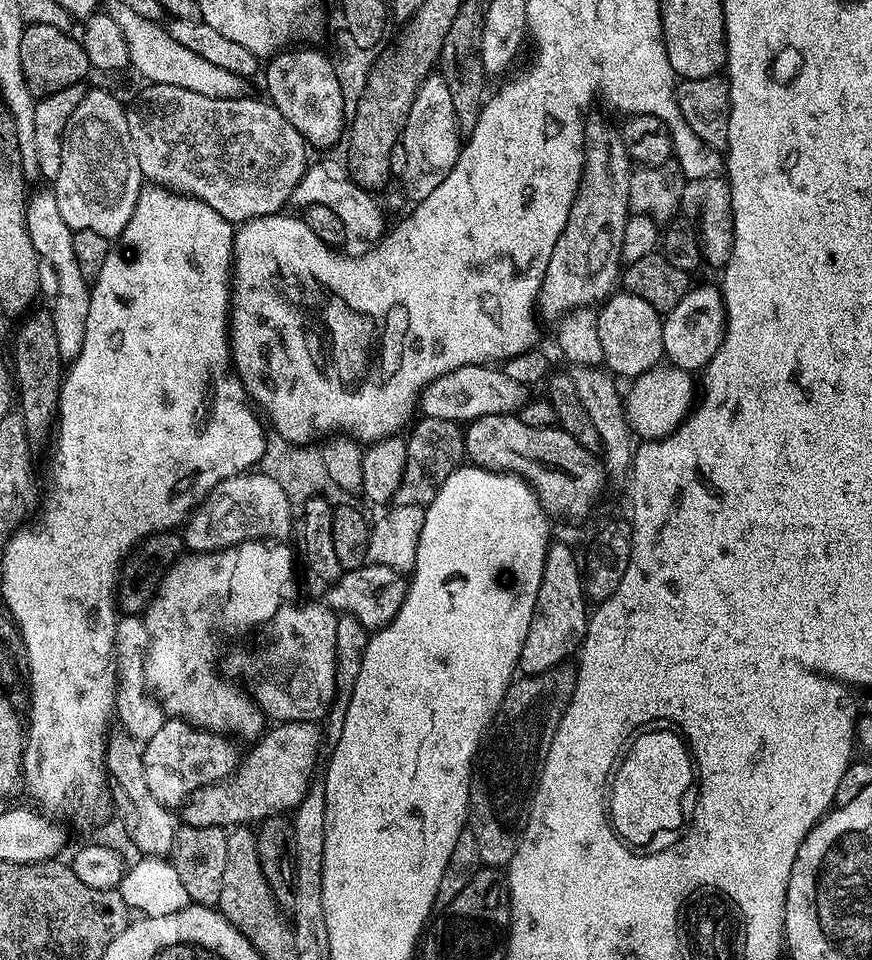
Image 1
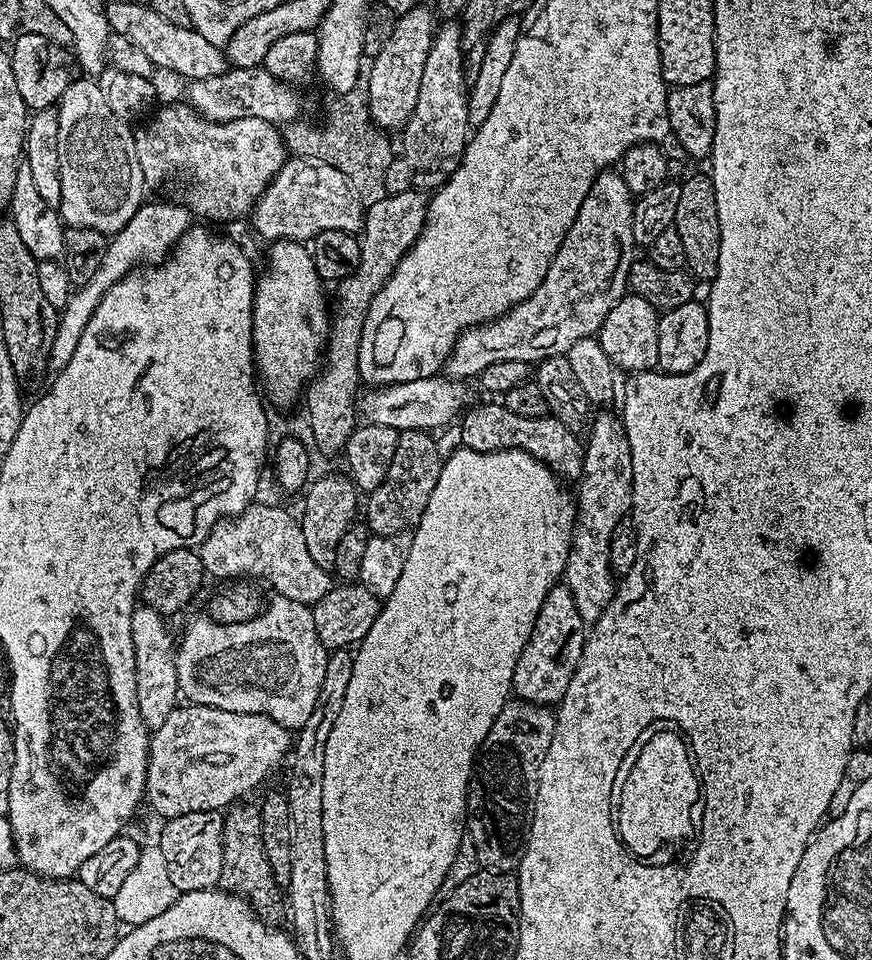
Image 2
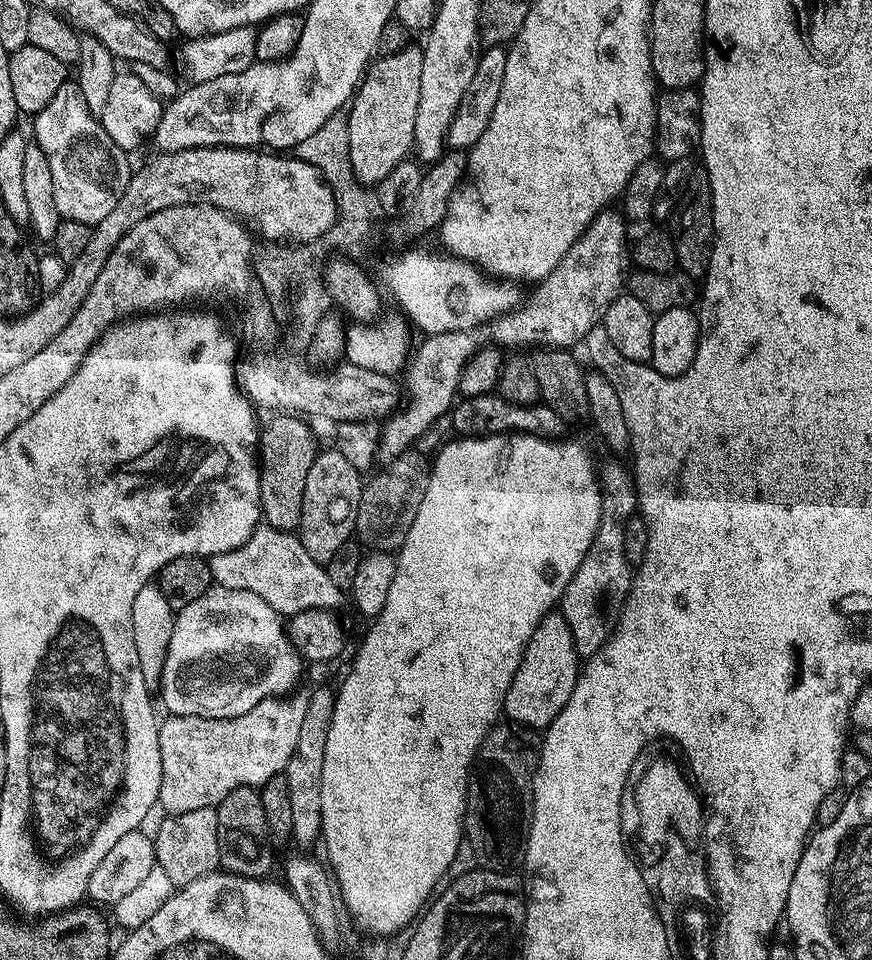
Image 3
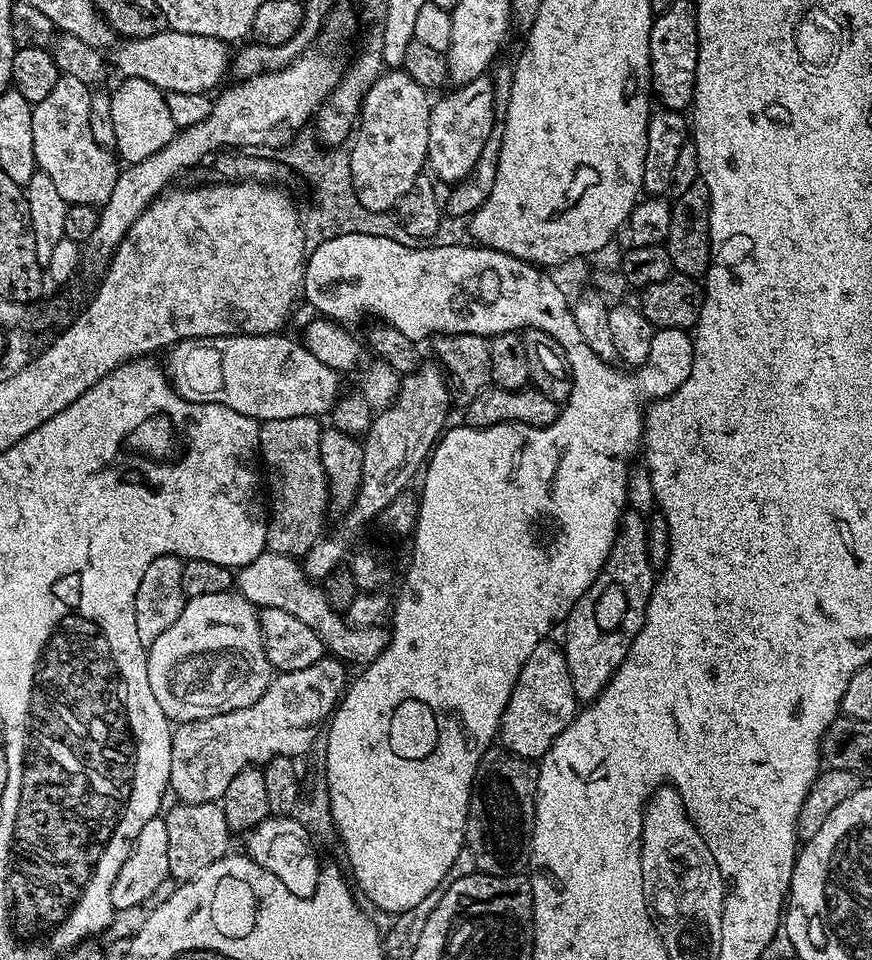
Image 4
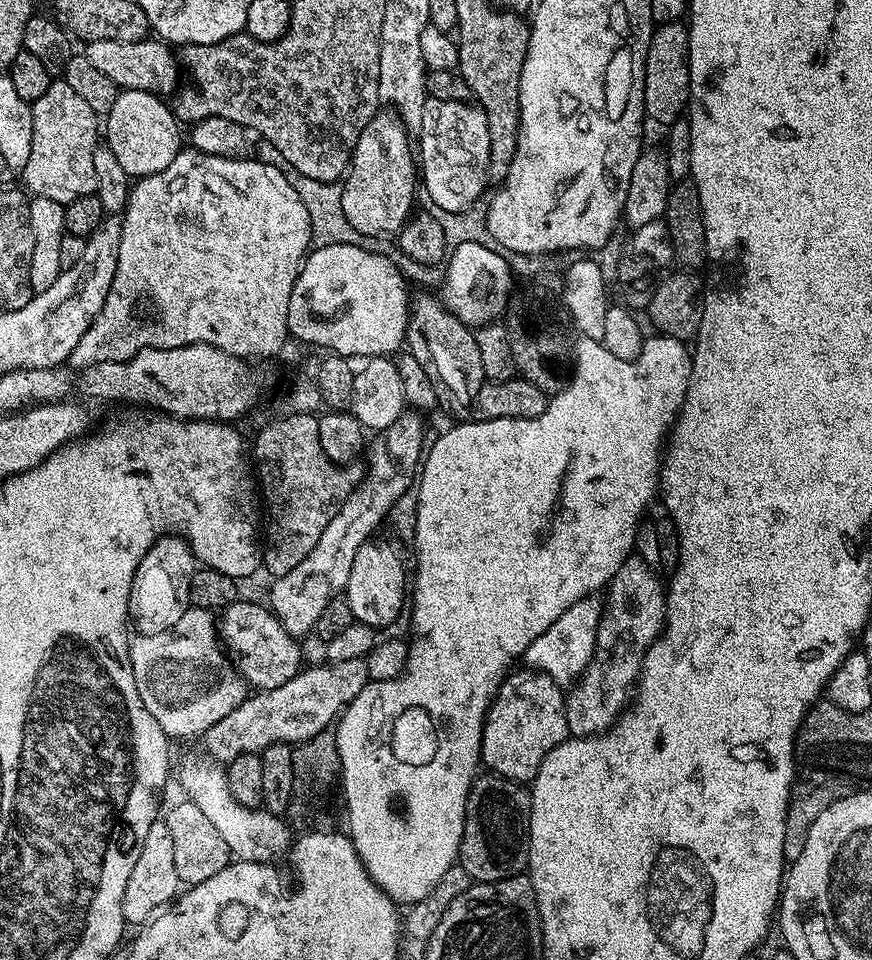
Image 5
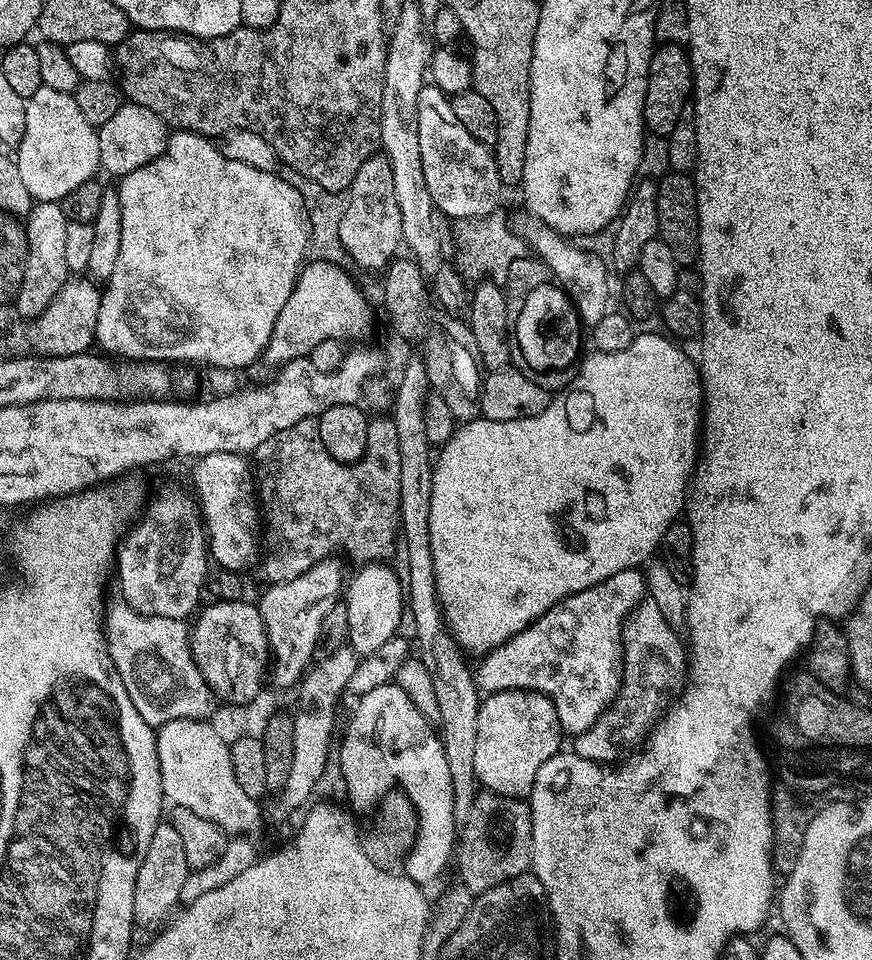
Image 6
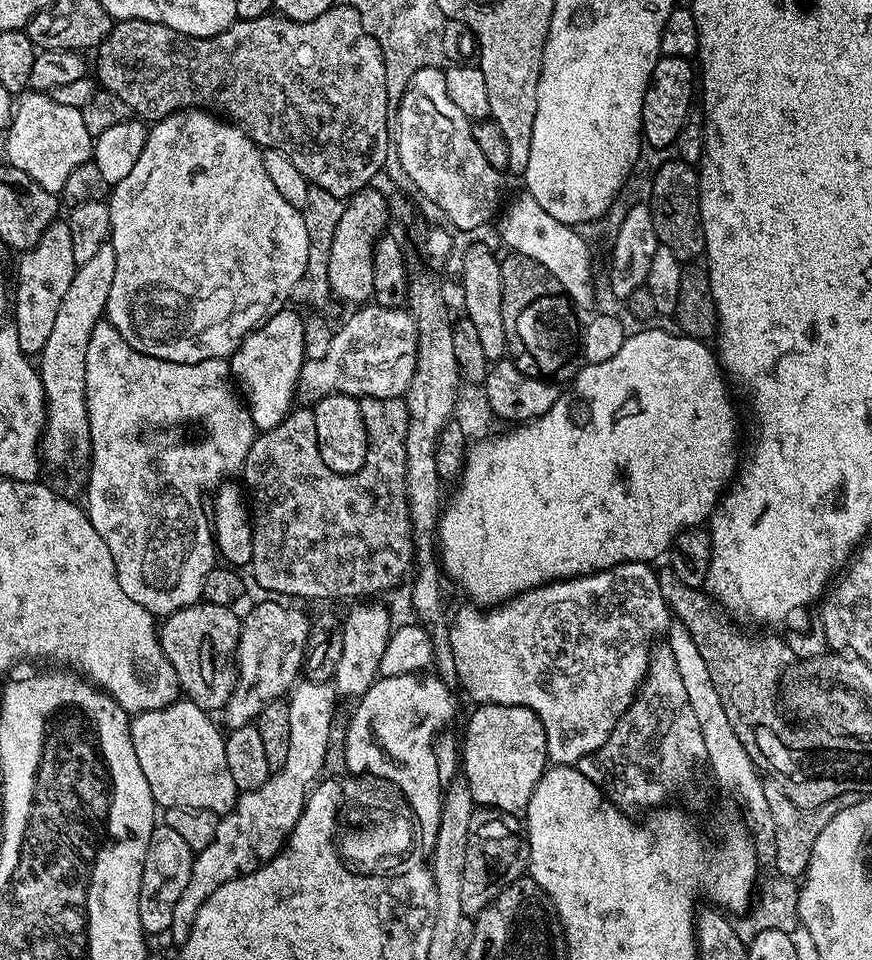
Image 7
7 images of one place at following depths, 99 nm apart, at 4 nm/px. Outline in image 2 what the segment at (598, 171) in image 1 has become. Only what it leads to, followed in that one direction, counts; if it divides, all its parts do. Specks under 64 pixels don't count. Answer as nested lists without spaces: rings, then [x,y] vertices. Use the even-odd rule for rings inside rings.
[[[619,171],[601,172],[590,186],[590,194],[586,194],[578,218],[574,218],[562,246],[558,246],[558,254],[554,254],[538,290],[491,324],[465,328],[448,356],[447,375],[476,378],[486,366],[507,360],[535,366],[551,356],[567,354],[579,339],[595,337],[606,314],[628,292],[630,266],[638,252],[631,225],[633,203],[633,194]]]

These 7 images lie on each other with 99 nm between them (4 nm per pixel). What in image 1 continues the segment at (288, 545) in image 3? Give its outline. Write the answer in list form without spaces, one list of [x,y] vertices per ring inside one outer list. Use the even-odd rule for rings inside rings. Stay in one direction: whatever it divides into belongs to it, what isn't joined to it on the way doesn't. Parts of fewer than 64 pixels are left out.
[[[252,470],[247,474],[231,476],[209,492],[206,499],[200,501],[195,512],[188,517],[182,528],[182,539],[189,553],[220,552],[223,548],[231,548],[233,544],[241,544],[243,540],[263,540],[265,542],[287,541],[288,535],[294,532],[294,505],[288,501],[286,490],[267,471]]]

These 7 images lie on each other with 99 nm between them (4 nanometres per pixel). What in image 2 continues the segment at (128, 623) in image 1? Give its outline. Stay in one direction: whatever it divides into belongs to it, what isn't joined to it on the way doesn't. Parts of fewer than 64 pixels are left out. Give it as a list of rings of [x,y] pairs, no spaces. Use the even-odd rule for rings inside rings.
[[[133,607],[130,618],[130,638],[134,638],[134,666],[136,667],[136,697],[138,714],[148,729],[155,730],[170,718],[178,706],[180,687],[176,673],[174,640],[168,634],[165,617],[153,608]]]

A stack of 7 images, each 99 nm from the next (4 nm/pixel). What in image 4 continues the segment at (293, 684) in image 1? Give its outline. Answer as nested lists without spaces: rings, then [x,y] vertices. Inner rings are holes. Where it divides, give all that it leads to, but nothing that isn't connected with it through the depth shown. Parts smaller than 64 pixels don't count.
[[[235,590],[218,594],[202,594],[185,599],[178,622],[170,626],[156,641],[146,648],[148,654],[148,678],[158,706],[169,721],[183,722],[214,718],[218,714],[230,714],[234,710],[248,708],[268,689],[274,678],[274,669],[264,649],[264,637],[260,635],[260,613],[257,605]]]

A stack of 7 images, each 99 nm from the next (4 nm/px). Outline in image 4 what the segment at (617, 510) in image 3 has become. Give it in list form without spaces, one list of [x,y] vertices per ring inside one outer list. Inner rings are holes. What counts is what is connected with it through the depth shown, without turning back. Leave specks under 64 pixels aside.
[[[627,507],[621,513],[621,524],[618,534],[619,540],[607,562],[601,569],[597,580],[587,590],[576,606],[568,612],[562,629],[564,628],[564,641],[562,650],[567,658],[568,672],[571,674],[572,693],[580,702],[595,700],[598,693],[604,687],[600,682],[602,668],[596,668],[594,658],[588,658],[592,654],[591,649],[598,643],[598,634],[594,632],[595,624],[604,629],[614,630],[622,625],[622,619],[626,612],[638,614],[630,616],[632,624],[643,624],[644,608],[648,604],[648,596],[656,581],[656,572],[650,564],[646,544],[644,542],[646,530],[642,522],[641,514]]]

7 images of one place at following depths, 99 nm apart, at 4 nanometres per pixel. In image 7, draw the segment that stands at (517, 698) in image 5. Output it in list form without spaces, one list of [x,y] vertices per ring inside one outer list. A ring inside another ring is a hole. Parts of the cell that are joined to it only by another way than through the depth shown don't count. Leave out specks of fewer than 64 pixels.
[[[482,704],[471,709],[468,729],[462,734],[462,776],[477,805],[516,816],[527,813],[534,786],[549,767],[546,730],[538,714],[526,706]]]

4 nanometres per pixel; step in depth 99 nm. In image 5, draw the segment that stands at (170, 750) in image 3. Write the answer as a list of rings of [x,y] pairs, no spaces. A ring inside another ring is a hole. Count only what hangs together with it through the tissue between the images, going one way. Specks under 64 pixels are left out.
[[[365,657],[323,663],[318,668],[301,667],[290,682],[282,682],[282,686],[274,690],[249,695],[237,708],[230,710],[222,722],[214,722],[214,726],[203,733],[207,751],[217,761],[227,762],[247,752],[259,754],[271,744],[299,745],[331,727],[340,712],[370,682],[370,674]]]

